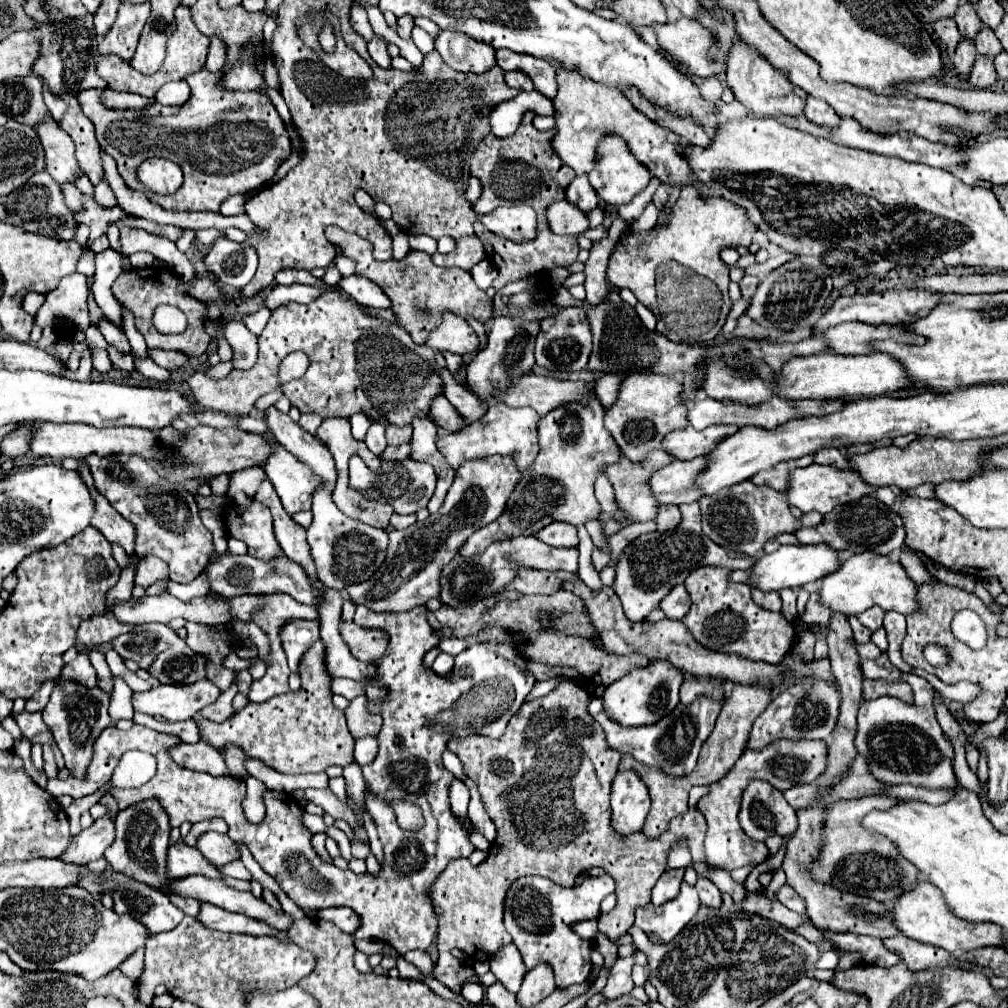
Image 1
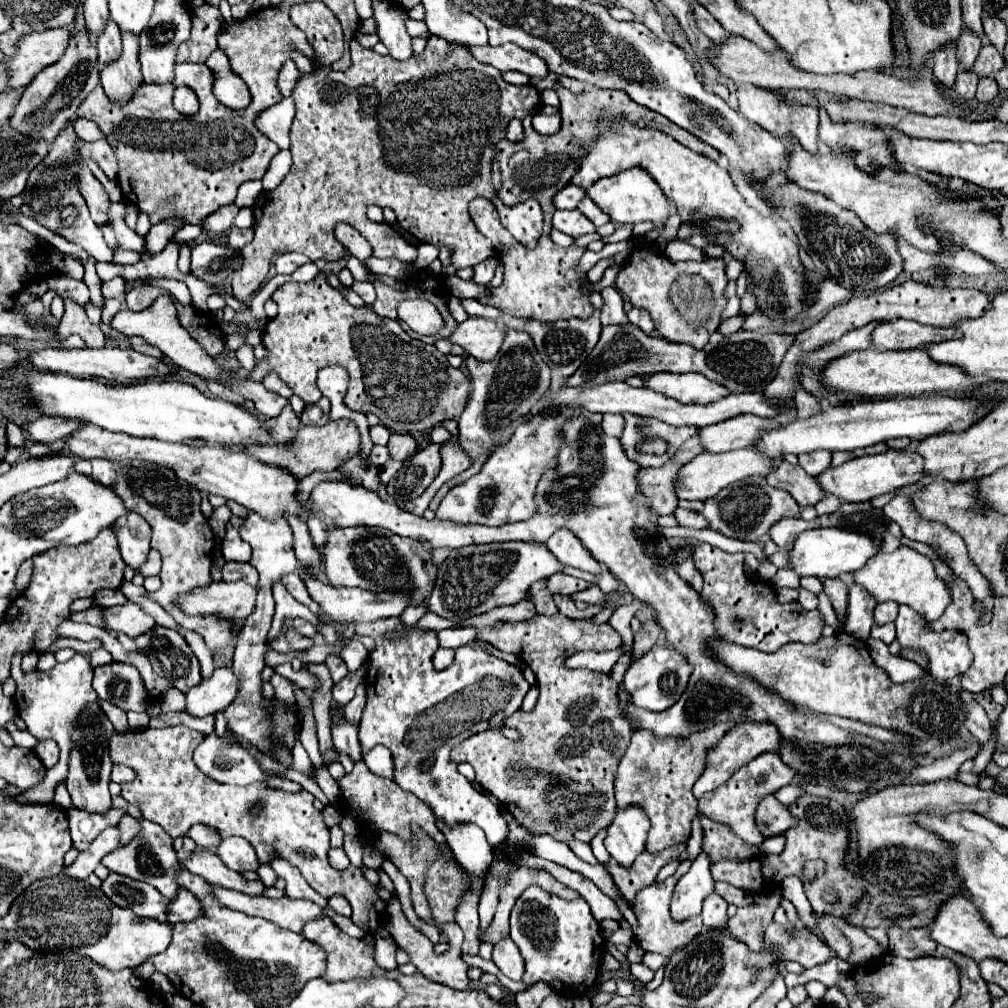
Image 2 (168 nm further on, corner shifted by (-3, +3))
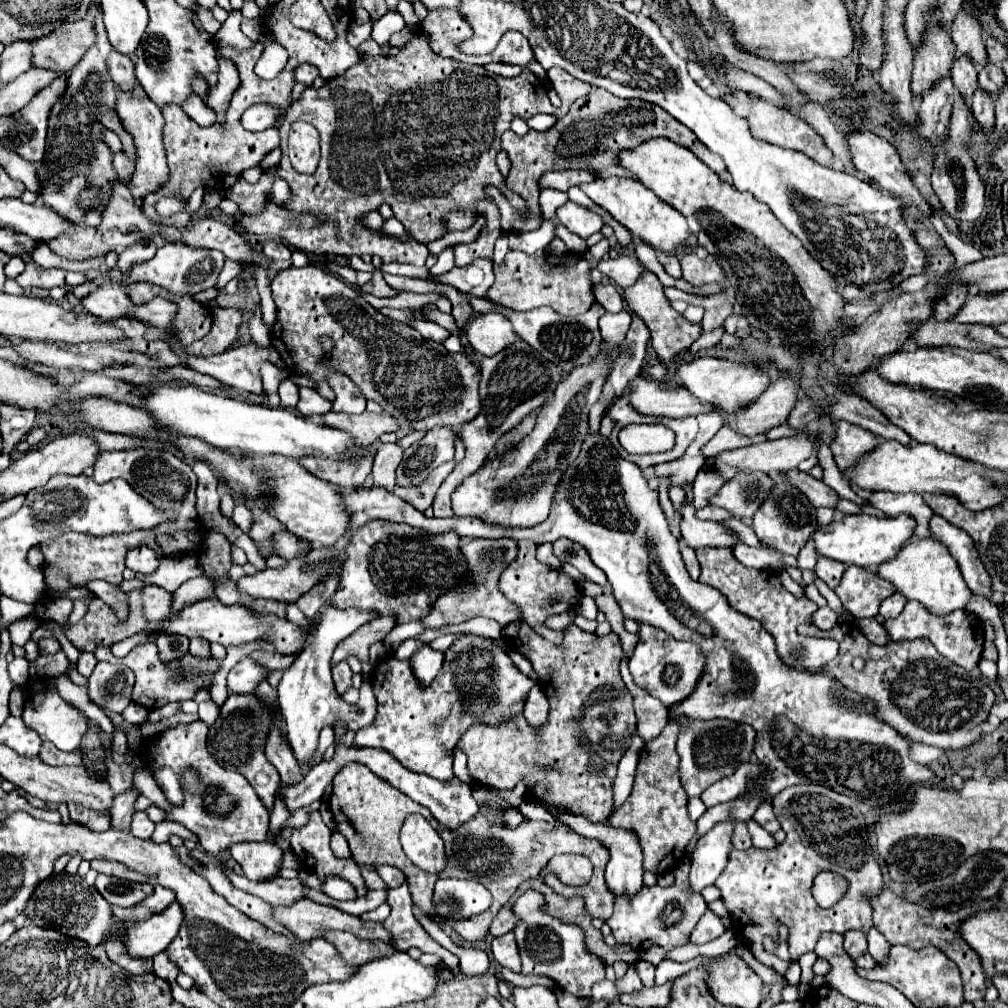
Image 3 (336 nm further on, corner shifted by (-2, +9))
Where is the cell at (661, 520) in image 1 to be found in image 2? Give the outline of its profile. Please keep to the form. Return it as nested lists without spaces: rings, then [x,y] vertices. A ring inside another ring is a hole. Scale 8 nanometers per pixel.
[[[678,507],[674,511],[674,515],[676,515],[676,519],[678,519],[678,523],[682,527],[696,527],[696,529],[708,527],[708,521],[706,521],[706,517],[702,517],[702,513],[696,513],[696,511],[688,511],[688,509],[680,509]]]

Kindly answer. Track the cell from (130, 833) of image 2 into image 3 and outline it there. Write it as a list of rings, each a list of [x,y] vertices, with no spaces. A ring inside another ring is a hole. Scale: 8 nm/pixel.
[[[135,811],[129,831],[135,837],[139,837],[139,839],[149,839],[153,835],[153,829],[155,829],[155,823],[149,821],[149,817],[145,815],[145,811]]]

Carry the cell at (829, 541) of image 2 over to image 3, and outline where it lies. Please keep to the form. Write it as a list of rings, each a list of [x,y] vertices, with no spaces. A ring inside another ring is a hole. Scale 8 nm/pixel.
[[[843,515],[839,521],[833,521],[825,527],[819,527],[813,533],[815,551],[821,557],[835,559],[845,565],[857,565],[865,569],[875,569],[883,559],[893,559],[897,551],[913,537],[913,519],[907,515],[877,519],[871,515]]]

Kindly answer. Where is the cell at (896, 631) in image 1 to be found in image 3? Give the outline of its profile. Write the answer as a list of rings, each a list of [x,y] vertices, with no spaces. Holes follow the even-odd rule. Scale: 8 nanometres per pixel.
[[[907,601],[905,609],[901,611],[901,615],[895,617],[895,619],[885,619],[883,625],[887,627],[889,635],[893,635],[893,641],[927,637],[945,659],[949,659],[951,663],[963,667],[965,671],[975,669],[979,659],[981,659],[983,623],[981,623],[979,617],[975,617],[973,613],[967,613],[963,609],[957,609],[953,613],[947,613],[947,615],[939,617],[939,615],[933,615],[933,613],[925,611],[925,607],[919,607],[917,601]]]

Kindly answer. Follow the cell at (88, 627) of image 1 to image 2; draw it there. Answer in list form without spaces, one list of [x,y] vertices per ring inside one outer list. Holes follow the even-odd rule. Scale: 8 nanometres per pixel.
[[[132,601],[104,609],[104,621],[110,631],[124,631],[130,637],[144,635],[156,625],[156,621],[140,605]]]

